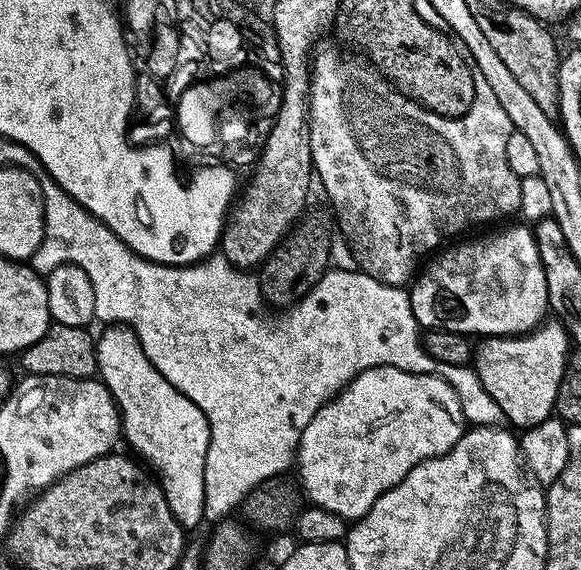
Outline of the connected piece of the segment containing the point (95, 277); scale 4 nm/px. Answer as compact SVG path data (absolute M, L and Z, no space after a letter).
M43 176L39 178L39 187L43 193L43 239L37 248L37 252L29 259L29 265L41 276L46 276L53 272L53 268L64 266L65 263L73 264L89 276L89 284L93 284L93 300L95 301L95 316L100 323L118 324L130 327L132 332L140 340L141 348L144 349L145 356L152 362L153 367L173 386L177 391L183 393L197 404L201 412L208 418L209 428L211 429L211 439L209 440L208 455L205 457L205 502L204 519L211 524L218 524L228 517L231 509L233 511L241 502L249 496L249 492L257 488L265 480L269 480L275 475L282 475L286 466L290 467L294 463L295 455L299 448L299 441L313 416L323 407L329 399L334 398L347 383L353 381L361 372L369 368L378 366L392 366L401 368L401 372L413 372L414 374L435 374L439 378L444 378L451 387L457 392L457 400L461 400L463 417L472 427L477 426L499 426L504 421L501 408L497 408L497 400L485 392L485 384L477 376L477 372L470 365L458 366L457 364L441 364L441 360L435 360L429 356L429 352L423 347L423 334L417 319L414 318L413 308L410 306L410 293L401 286L389 286L384 282L378 282L371 274L359 270L335 270L328 268L317 280L317 284L306 294L303 299L294 306L284 309L282 312L272 312L265 305L263 291L259 289L259 280L254 273L246 270L238 270L233 264L229 264L222 256L212 256L203 259L201 262L194 262L191 266L162 266L156 262L145 260L137 256L125 243L116 237L115 233L97 220L81 204L74 202L70 196L58 186L52 178Z

